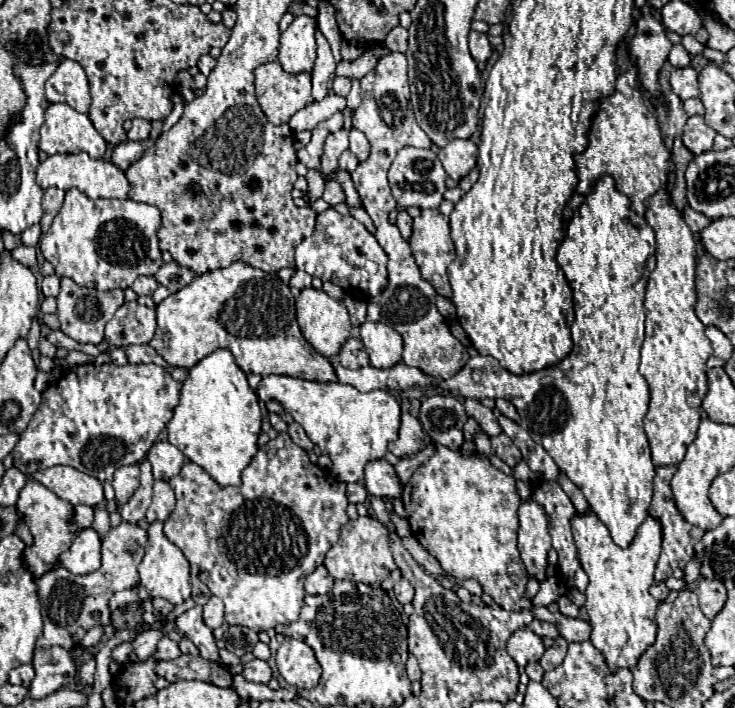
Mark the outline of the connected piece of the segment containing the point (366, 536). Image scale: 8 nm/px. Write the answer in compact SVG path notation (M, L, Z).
M360 516L358 520L350 520L340 530L340 540L334 544L324 560L326 570L336 580L354 580L364 582L370 586L382 584L392 570L396 570L390 544L388 544L388 530L372 516Z

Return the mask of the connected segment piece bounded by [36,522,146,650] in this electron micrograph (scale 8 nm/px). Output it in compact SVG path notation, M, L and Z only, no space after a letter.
M120 524L116 528L110 528L110 532L102 538L102 566L84 576L76 576L68 572L64 566L52 568L48 574L44 574L38 580L38 600L42 608L42 620L44 620L44 636L38 638L36 648L52 648L62 646L64 650L72 650L80 644L82 636L88 628L100 624L108 624L108 600L112 594L128 588L136 588L140 584L138 580L138 564L144 556L146 546L146 530L134 524Z

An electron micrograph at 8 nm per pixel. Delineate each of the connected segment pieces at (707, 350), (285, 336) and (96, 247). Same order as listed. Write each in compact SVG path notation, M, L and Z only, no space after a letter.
M666 192L654 194L646 202L646 220L656 232L656 268L650 274L648 288L646 288L646 340L642 346L642 362L640 374L646 378L650 386L650 410L644 416L644 432L650 442L652 462L656 468L660 466L676 466L682 462L688 444L696 438L698 424L700 424L700 410L702 398L708 392L706 382L706 360L712 356L710 340L704 336L704 324L694 314L696 304L696 288L694 288L694 268L696 268L696 240L690 228L686 226L682 214L670 204Z
M234 262L228 268L220 268L198 276L196 280L192 280L192 284L162 300L156 306L156 316L158 316L158 328L156 328L156 336L150 340L150 346L174 368L190 370L210 352L218 348L228 348L234 354L236 364L246 374L260 374L260 376L286 374L286 376L296 376L296 378L316 380L316 382L336 380L334 368L330 366L328 358L318 354L302 338L302 332L296 322L296 312L294 312L294 296L290 294L288 284L284 284L276 274L256 270L248 264Z
M78 188L66 192L64 204L50 230L40 238L42 256L56 268L56 276L68 276L78 286L96 290L130 288L142 276L154 276L162 266L156 230L160 210L134 200L90 200Z

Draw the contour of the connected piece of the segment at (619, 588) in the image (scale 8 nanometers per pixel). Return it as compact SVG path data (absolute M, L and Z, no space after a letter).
M590 510L588 514L578 514L572 520L572 534L578 548L580 564L590 578L584 606L590 614L590 642L604 654L610 672L618 672L620 668L634 670L640 656L656 640L654 614L658 600L650 596L648 588L654 584L654 568L660 554L662 528L658 520L648 516L638 528L632 544L622 550L612 542L608 528Z

